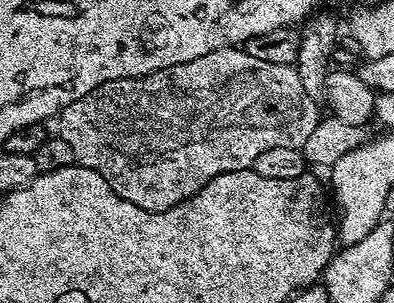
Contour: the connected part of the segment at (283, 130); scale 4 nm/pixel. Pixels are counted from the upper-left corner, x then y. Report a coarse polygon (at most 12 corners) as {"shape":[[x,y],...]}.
{"shape":[[242,47],[59,112],[74,163],[164,212],[302,149],[294,66]]}

